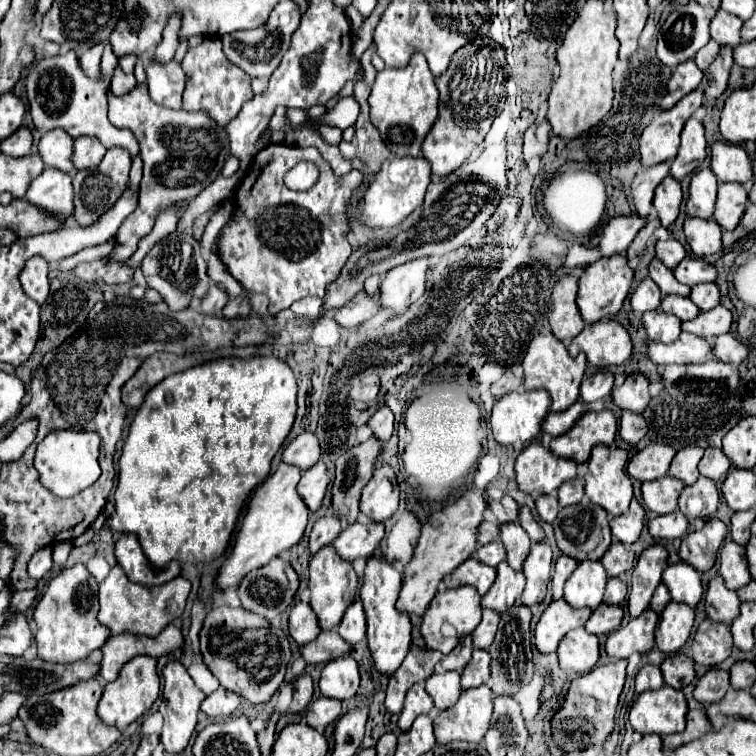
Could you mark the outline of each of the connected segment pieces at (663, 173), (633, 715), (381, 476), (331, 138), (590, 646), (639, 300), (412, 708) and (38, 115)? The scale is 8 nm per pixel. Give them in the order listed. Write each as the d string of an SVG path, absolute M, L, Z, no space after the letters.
M660 163L650 169L640 169L636 173L636 177L632 179L632 201L638 217L646 219L652 215L654 189L668 175L670 175L670 163Z
M664 685L656 691L640 693L630 709L630 723L640 735L672 735L686 727L686 697L682 691Z
M380 465L374 469L372 479L362 491L360 511L378 523L390 519L398 509L400 491L396 487L396 473L390 465Z
M322 125L318 127L318 131L322 133L322 137L330 143L330 145L338 145L340 139L342 139L342 131L338 127L328 127L328 125Z
M584 627L564 635L558 645L558 665L566 673L588 673L600 657L598 637Z
M646 277L634 289L634 293L630 297L630 303L632 303L634 313L644 313L644 311L658 309L660 307L660 289L658 289L658 285L650 277Z
M424 683L412 685L412 689L408 689L408 693L406 693L406 701L404 701L404 709L398 719L398 727L402 731L408 731L412 721L418 715L428 715L432 711L432 707L434 707L434 703L432 703L432 697L426 693Z
M74 51L38 59L36 65L28 69L24 83L26 83L30 115L32 115L36 131L44 133L44 131L60 127L66 133L70 133L74 139L80 135L92 135L92 137L98 137L106 149L118 145L118 147L128 149L132 157L140 153L134 133L130 129L118 129L108 121L110 77L104 73L98 79L84 75L78 55Z

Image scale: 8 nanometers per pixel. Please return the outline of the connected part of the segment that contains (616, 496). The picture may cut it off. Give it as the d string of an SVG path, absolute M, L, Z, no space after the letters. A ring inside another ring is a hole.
M596 445L588 461L590 473L586 473L586 487L584 487L586 495L590 497L592 503L604 507L612 517L626 513L632 501L632 481L626 473L626 463L628 463L628 451L618 447L606 447L606 445Z

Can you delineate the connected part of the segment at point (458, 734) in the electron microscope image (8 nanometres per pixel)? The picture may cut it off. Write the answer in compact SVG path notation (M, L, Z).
M488 685L462 691L458 703L440 711L434 719L434 735L438 743L472 741L480 743L490 727L492 691Z

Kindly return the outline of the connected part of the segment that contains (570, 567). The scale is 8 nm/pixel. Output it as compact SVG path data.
M560 555L556 565L554 565L554 575L552 575L552 601L562 597L562 587L566 583L566 579L572 575L572 571L576 569L576 561L572 557Z

